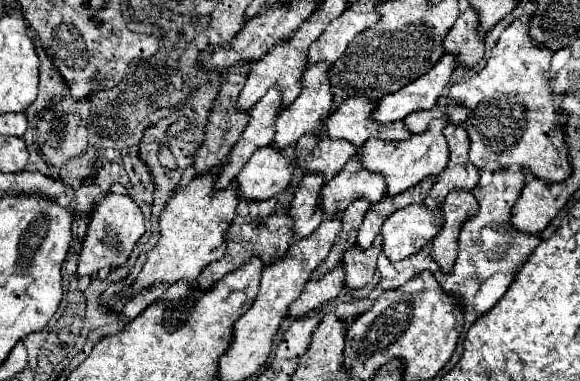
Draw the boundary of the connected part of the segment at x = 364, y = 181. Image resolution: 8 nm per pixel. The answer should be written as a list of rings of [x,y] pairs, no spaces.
[[[359,153],[349,159],[349,163],[325,183],[321,191],[321,207],[327,215],[337,213],[337,205],[349,205],[359,197],[367,197],[371,203],[377,203],[385,197],[383,175],[375,175],[375,171],[367,171],[363,163],[359,163]]]

